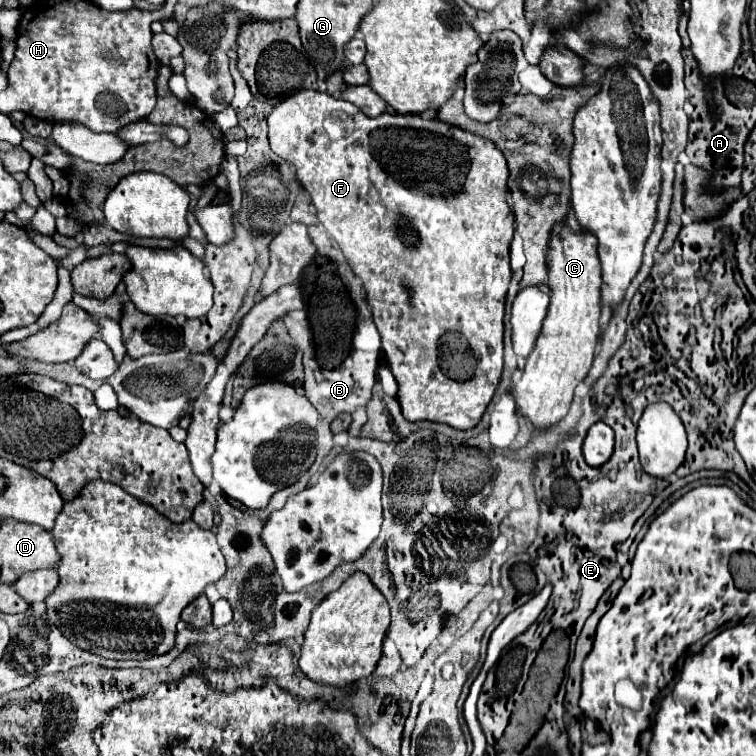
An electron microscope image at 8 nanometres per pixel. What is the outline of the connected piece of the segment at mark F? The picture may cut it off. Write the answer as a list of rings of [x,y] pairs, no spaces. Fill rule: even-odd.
[[[297,91],[283,99],[267,117],[269,121],[269,143],[275,155],[289,161],[297,169],[297,179],[303,189],[311,195],[313,205],[317,209],[319,223],[327,229],[327,233],[341,247],[349,267],[363,281],[367,291],[367,303],[373,309],[373,321],[381,333],[383,353],[387,355],[387,363],[399,383],[397,401],[401,405],[403,417],[407,421],[439,421],[447,423],[455,429],[471,429],[479,423],[485,413],[503,369],[503,311],[505,311],[505,295],[507,285],[511,281],[511,265],[509,265],[509,245],[515,231],[515,217],[509,213],[507,197],[507,163],[501,155],[501,149],[491,139],[481,139],[469,131],[453,127],[449,123],[441,123],[439,119],[423,119],[419,115],[389,115],[381,113],[379,117],[367,117],[349,101],[333,99],[323,91]],[[327,119],[341,119],[351,127],[341,131],[339,137],[329,137],[325,129]]]

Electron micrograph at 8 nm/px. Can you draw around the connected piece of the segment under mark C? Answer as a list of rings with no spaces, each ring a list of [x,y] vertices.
[[[567,219],[555,223],[549,239],[547,271],[551,303],[543,321],[535,349],[527,357],[521,381],[513,387],[517,409],[535,429],[559,423],[571,405],[575,387],[585,379],[599,341],[601,317],[601,267],[597,259],[597,237],[581,227],[571,227]]]

